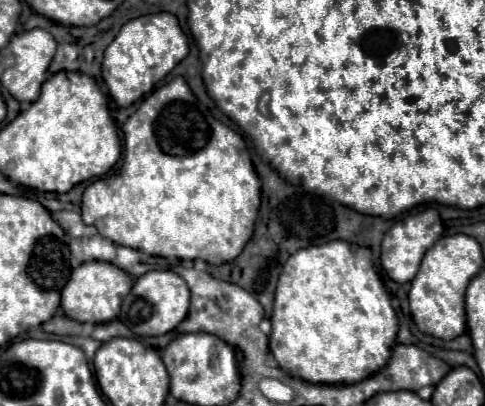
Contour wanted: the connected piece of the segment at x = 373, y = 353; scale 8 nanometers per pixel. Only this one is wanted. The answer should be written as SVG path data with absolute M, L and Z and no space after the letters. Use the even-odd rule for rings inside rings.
M335 239L323 245L299 249L287 259L275 289L271 315L273 333L269 337L271 355L285 373L309 383L349 385L371 377L387 365L399 323L371 257L373 255L367 247Z

